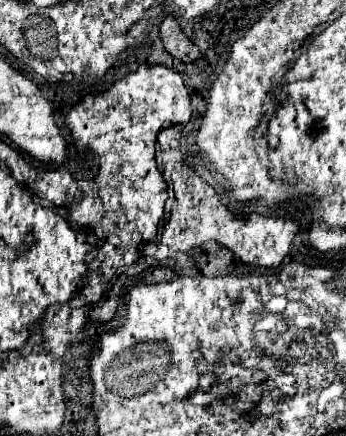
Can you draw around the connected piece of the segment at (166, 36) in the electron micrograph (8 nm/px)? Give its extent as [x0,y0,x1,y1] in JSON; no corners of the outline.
[161,17,201,63]

